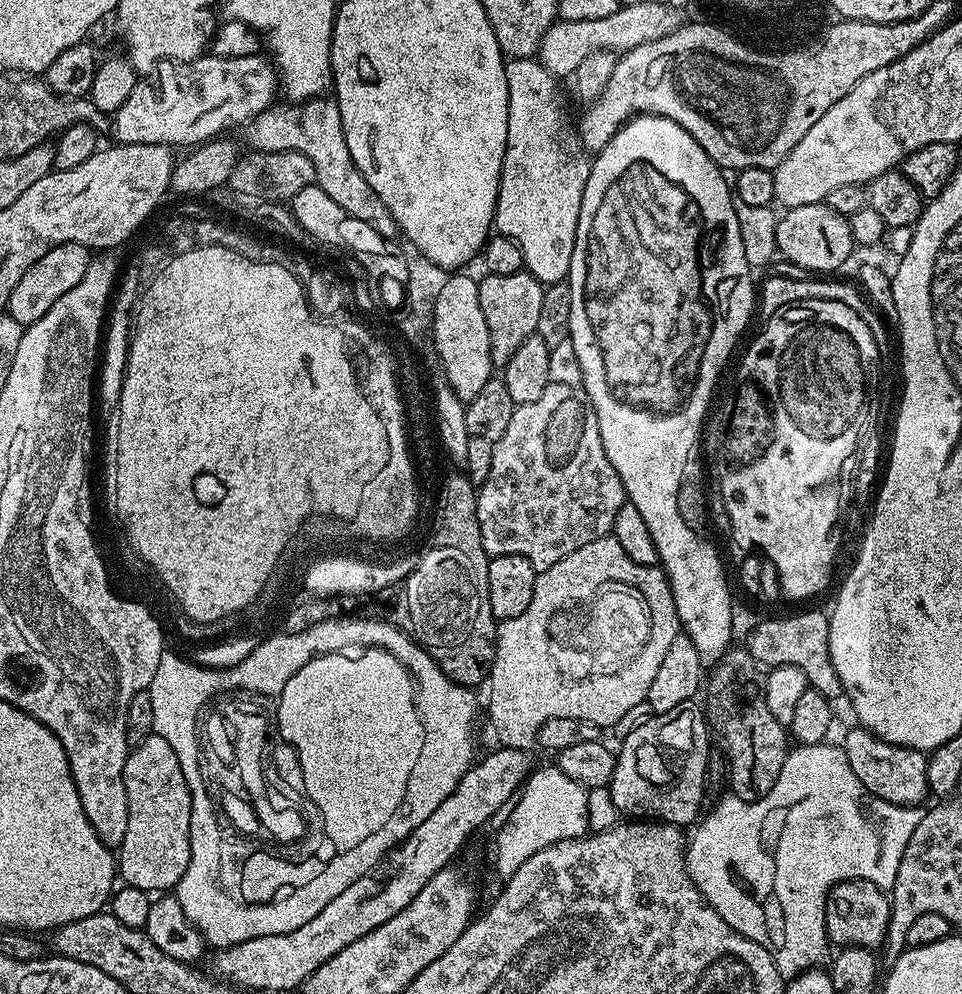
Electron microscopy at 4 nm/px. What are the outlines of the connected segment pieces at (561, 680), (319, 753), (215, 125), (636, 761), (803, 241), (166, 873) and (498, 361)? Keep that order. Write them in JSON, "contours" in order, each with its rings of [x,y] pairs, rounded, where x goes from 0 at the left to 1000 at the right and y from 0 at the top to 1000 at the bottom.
{"contours":[[[[635,537],[623,539],[617,545],[609,545],[609,549],[601,549],[601,553],[597,553],[597,557],[588,557],[584,565],[576,565],[576,569],[572,569],[567,575],[558,575],[555,602],[551,602],[551,610],[547,610],[547,614],[543,614],[538,622],[522,624],[516,629],[516,657],[511,674],[507,677],[505,693],[507,692],[507,724],[511,727],[512,734],[520,739],[519,747],[525,753],[552,754],[557,748],[559,734],[564,728],[572,726],[572,722],[597,722],[620,728],[625,734],[635,733],[664,707],[673,705],[676,686],[680,686],[684,679],[688,661],[696,646],[701,646],[701,642],[708,639],[708,636],[707,623],[701,610],[701,598],[689,571],[659,565],[659,561],[655,561],[655,557],[647,553],[646,547]]],[[[385,655],[378,664],[340,660],[310,675],[287,711],[295,738],[308,748],[307,757],[314,763],[314,783],[318,783],[321,797],[340,820],[341,833],[349,843],[368,845],[375,835],[409,822],[423,797],[424,776],[437,756],[438,735],[428,713],[424,680],[407,660]]],[[[213,54],[207,56],[204,60],[168,60],[157,72],[153,73],[141,86],[139,92],[135,94],[135,99],[131,99],[131,103],[127,103],[127,107],[115,118],[114,131],[121,138],[119,138],[122,145],[173,145],[176,147],[184,147],[183,145],[195,145],[194,147],[203,147],[213,144],[221,139],[228,138],[236,129],[248,130],[251,127],[257,126],[258,122],[262,121],[268,115],[272,115],[281,108],[284,108],[283,101],[289,97],[289,73],[286,64],[278,55],[267,54],[264,56],[221,56]]],[[[723,706],[678,718],[662,729],[643,749],[638,783],[631,792],[642,817],[650,822],[668,823],[674,827],[722,830],[729,820],[728,812],[732,809],[732,788],[736,785],[736,736],[738,737],[738,728],[734,723],[733,713],[729,709],[727,712]]],[[[860,204],[820,209],[807,223],[807,252],[823,266],[837,270],[840,276],[865,276],[886,258],[888,246],[881,218],[871,215]]],[[[156,739],[134,756],[129,772],[129,790],[135,823],[131,823],[131,843],[123,854],[123,881],[134,893],[142,893],[155,899],[170,899],[182,894],[183,888],[198,871],[198,819],[200,800],[198,791],[189,779],[185,759],[177,747],[164,739]]],[[[547,272],[538,276],[503,276],[498,279],[497,304],[501,304],[501,316],[505,320],[505,332],[509,332],[509,360],[517,371],[524,371],[530,364],[530,360],[534,360],[538,348],[543,348],[543,344],[547,344],[547,340],[557,337],[565,291],[567,287],[556,282]]]]}

